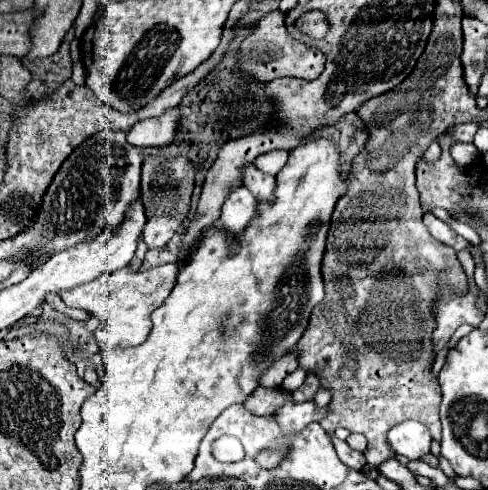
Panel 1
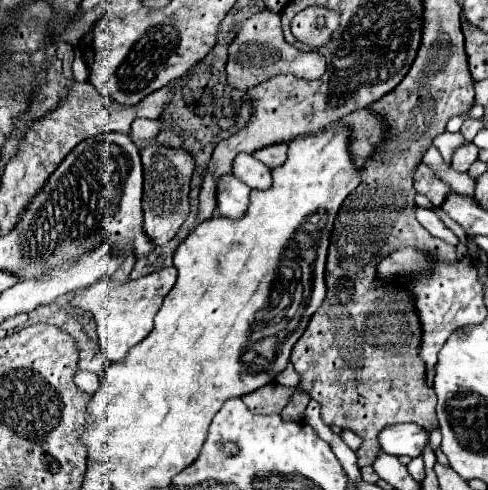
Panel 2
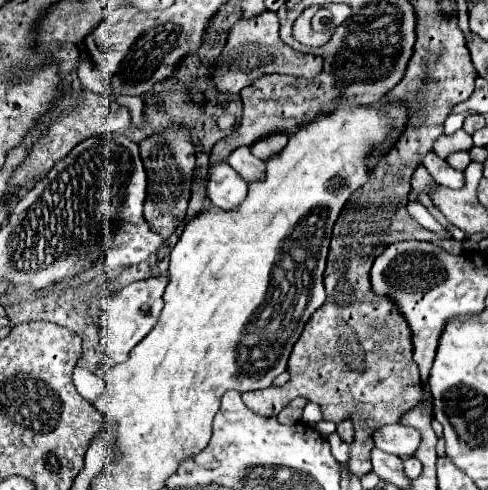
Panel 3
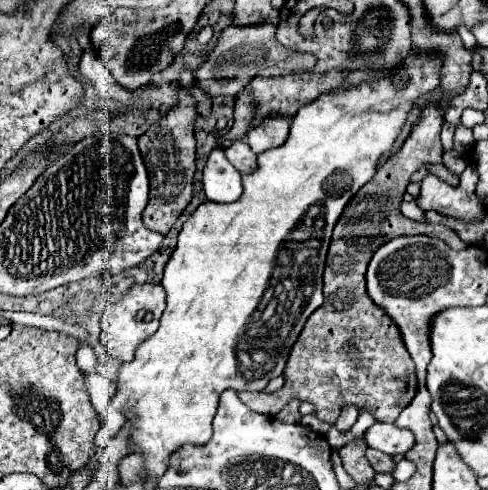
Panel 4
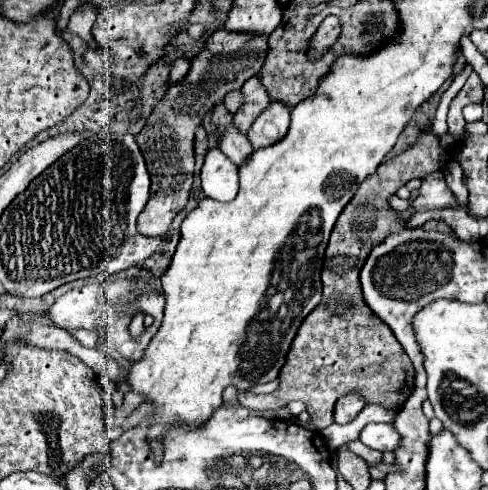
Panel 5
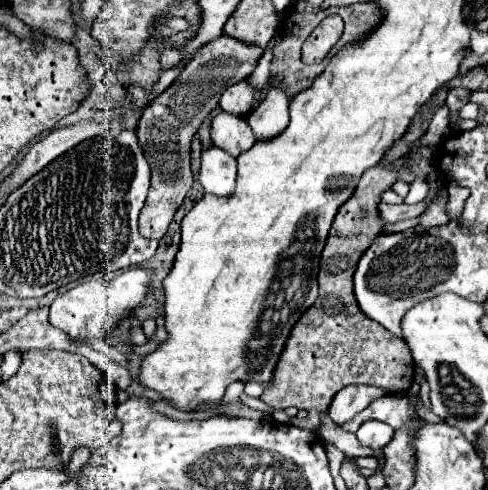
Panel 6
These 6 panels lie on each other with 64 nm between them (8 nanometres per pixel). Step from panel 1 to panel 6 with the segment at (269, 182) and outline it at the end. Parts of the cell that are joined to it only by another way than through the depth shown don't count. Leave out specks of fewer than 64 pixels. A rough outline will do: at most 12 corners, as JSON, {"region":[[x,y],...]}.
{"region":[[220,112],[212,142],[238,158],[256,140],[244,118]]}

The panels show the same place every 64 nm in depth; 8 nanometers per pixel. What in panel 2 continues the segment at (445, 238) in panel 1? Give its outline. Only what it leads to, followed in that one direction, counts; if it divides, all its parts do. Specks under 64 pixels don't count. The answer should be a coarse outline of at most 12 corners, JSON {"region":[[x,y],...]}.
{"region":[[418,208],[416,218],[432,236],[458,244],[450,228],[446,228],[432,210]]}

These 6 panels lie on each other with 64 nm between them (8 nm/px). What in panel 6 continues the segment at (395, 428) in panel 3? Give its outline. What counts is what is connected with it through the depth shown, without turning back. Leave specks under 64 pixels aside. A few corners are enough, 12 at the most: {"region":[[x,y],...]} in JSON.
{"region":[[364,422],[356,436],[364,446],[382,450],[394,430],[384,422]]}

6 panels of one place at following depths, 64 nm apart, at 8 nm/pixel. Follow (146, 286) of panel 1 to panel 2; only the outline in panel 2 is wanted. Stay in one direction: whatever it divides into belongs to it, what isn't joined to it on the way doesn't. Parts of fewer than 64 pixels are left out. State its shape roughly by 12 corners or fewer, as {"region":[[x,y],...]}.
{"region":[[176,268],[100,278],[70,298],[90,310],[108,360],[152,332]]}

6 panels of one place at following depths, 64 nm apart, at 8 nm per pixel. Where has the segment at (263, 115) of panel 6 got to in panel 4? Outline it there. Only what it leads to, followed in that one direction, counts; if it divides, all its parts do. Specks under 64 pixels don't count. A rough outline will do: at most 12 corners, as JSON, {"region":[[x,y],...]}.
{"region":[[268,118],[248,132],[254,154],[284,144],[290,120]]}

